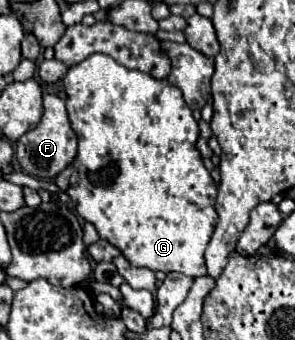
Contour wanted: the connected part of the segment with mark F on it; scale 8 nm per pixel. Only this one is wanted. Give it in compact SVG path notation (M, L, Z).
M45 94L43 96L43 118L37 128L29 130L17 140L17 162L21 164L23 172L41 178L41 180L53 180L77 154L77 136L71 128L65 100L61 100L57 94Z

